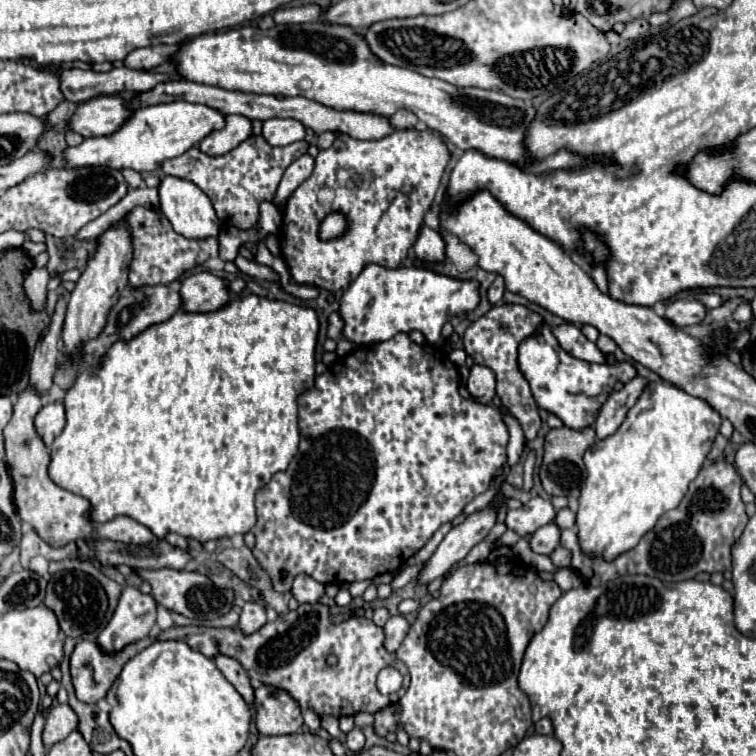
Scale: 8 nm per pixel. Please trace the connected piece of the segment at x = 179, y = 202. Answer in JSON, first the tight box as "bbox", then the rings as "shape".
{"bbox":[159,177,221,239],"shape":[[[163,177],[161,185],[159,185],[159,199],[161,199],[161,211],[163,215],[169,219],[169,223],[173,225],[173,229],[187,237],[187,239],[209,239],[209,237],[217,237],[219,229],[221,229],[221,221],[215,215],[215,209],[209,201],[209,197],[205,197],[205,193],[201,193],[201,189],[197,189],[197,185],[193,185],[191,181],[181,181],[177,177]]]}

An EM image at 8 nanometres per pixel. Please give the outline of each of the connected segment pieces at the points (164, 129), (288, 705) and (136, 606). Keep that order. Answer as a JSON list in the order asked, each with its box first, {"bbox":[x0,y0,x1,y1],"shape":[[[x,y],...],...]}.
[{"bbox":[65,101,225,173],"shape":[[[173,101],[159,103],[153,107],[135,109],[127,121],[111,135],[89,137],[79,147],[69,147],[65,151],[67,165],[71,167],[111,167],[111,169],[135,169],[139,173],[161,169],[163,161],[173,159],[195,147],[203,137],[211,131],[219,131],[225,127],[225,115],[209,105]]]},{"bbox":[255,685,303,735],"shape":[[[259,685],[255,689],[255,725],[261,735],[289,735],[303,725],[299,703],[283,689]]]},{"bbox":[95,587,155,655],"shape":[[[125,587],[119,603],[115,607],[115,613],[111,617],[111,621],[105,625],[105,629],[97,635],[95,643],[99,645],[99,649],[107,655],[117,655],[119,651],[123,651],[127,645],[137,643],[141,639],[145,639],[151,631],[155,623],[155,599],[151,595],[143,595],[137,587]]]}]

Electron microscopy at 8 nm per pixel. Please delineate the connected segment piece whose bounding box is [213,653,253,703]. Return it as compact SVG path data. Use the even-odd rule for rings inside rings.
M217 653L213 657L217 669L225 675L225 679L239 691L239 695L247 701L247 703L253 703L253 687L249 685L249 677L247 677L247 671L241 667L241 663L233 657L227 657L227 655L221 655Z

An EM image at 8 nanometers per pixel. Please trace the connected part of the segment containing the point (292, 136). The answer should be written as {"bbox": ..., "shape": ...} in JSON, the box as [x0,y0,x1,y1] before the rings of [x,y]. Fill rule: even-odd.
{"bbox":[263,117,305,147],"shape":[[[273,117],[263,123],[263,137],[273,147],[285,147],[305,139],[305,127],[297,119]]]}

